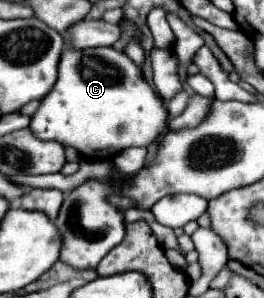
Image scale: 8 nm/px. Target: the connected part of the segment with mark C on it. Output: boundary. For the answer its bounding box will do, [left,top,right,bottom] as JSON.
[30,47,168,159]

